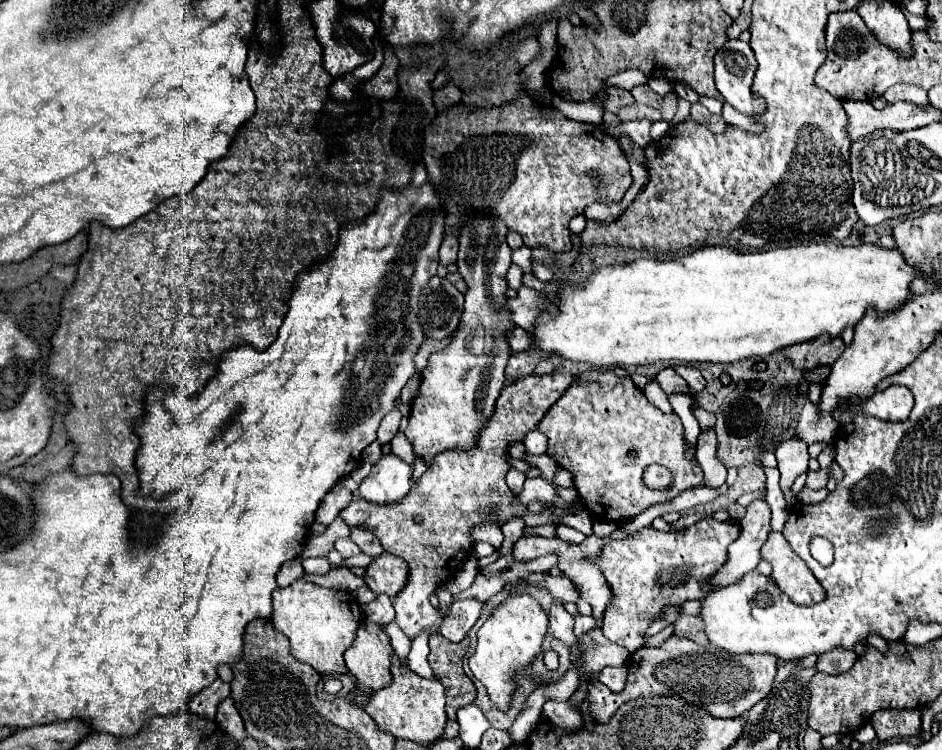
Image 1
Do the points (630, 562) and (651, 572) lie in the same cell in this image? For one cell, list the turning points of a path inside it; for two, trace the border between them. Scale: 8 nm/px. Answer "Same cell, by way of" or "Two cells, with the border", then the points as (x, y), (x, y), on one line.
Same cell, by way of (643, 564)

